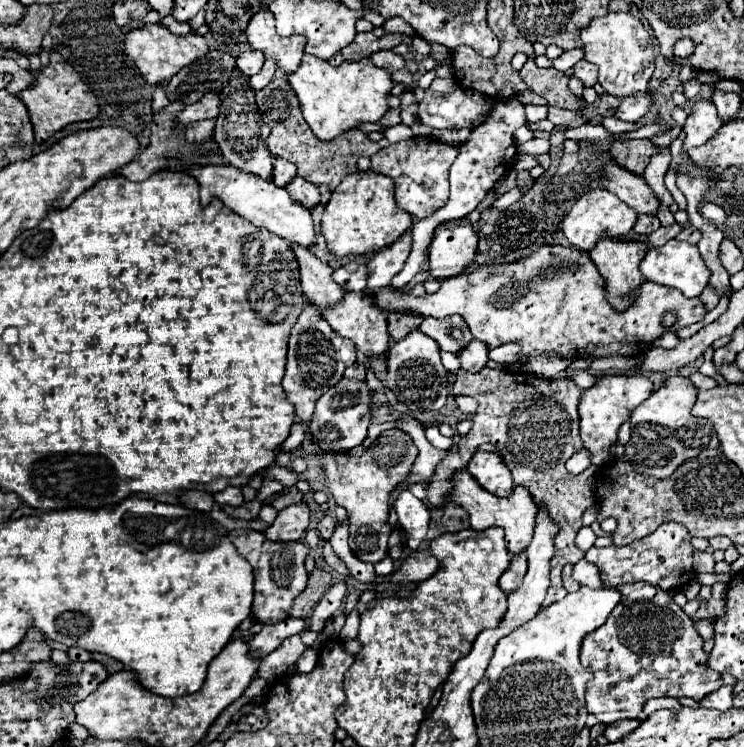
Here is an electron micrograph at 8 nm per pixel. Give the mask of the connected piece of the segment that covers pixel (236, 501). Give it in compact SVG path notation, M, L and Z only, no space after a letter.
M230 486L230 488L226 488L224 492L220 492L220 504L232 504L232 506L240 506L242 502L244 502L244 498L242 498L240 488Z

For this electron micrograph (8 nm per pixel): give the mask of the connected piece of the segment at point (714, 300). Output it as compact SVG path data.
M706 286L706 290L702 292L702 296L700 296L700 300L704 302L704 306L706 306L706 310L712 310L716 304L718 304L718 292L716 292L716 288L714 286Z

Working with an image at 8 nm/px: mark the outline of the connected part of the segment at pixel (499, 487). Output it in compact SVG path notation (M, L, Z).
M478 450L468 468L466 468L482 488L486 488L488 492L496 494L496 496L508 496L510 490L514 488L510 470L506 468L506 464L502 462L502 458L496 452L482 452Z

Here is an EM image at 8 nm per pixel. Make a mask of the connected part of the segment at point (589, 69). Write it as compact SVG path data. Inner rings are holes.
M580 60L580 62L574 66L574 76L576 76L578 80L582 80L584 86L594 86L594 84L598 82L598 80L596 80L598 68L596 68L594 64L586 62L586 60Z

